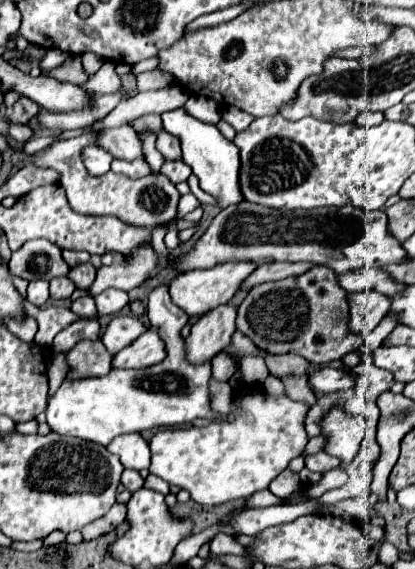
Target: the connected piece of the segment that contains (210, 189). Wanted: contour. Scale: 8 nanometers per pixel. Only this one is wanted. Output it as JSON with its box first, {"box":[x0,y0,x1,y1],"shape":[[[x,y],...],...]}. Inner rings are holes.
{"box":[162,109,244,209],"shape":[[[184,109],[162,113],[162,125],[168,133],[176,135],[182,141],[182,159],[190,165],[192,173],[198,177],[200,187],[218,201],[220,209],[226,209],[228,205],[238,205],[240,201],[244,201],[240,183],[238,183],[238,169],[240,169],[238,147],[232,141],[228,141],[216,129],[216,125],[202,123],[202,121],[186,115]]]}

